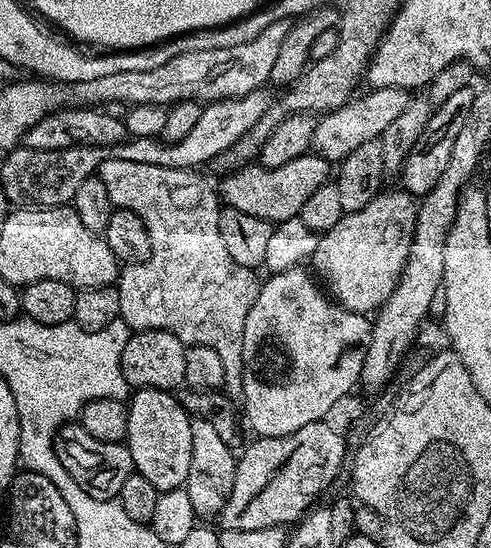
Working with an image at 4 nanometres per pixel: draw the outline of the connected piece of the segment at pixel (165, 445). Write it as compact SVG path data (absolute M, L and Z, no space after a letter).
M156 388L138 389L127 404L129 430L126 445L133 454L135 471L141 473L158 492L184 487L189 478L189 458L193 454L192 417L171 392Z

